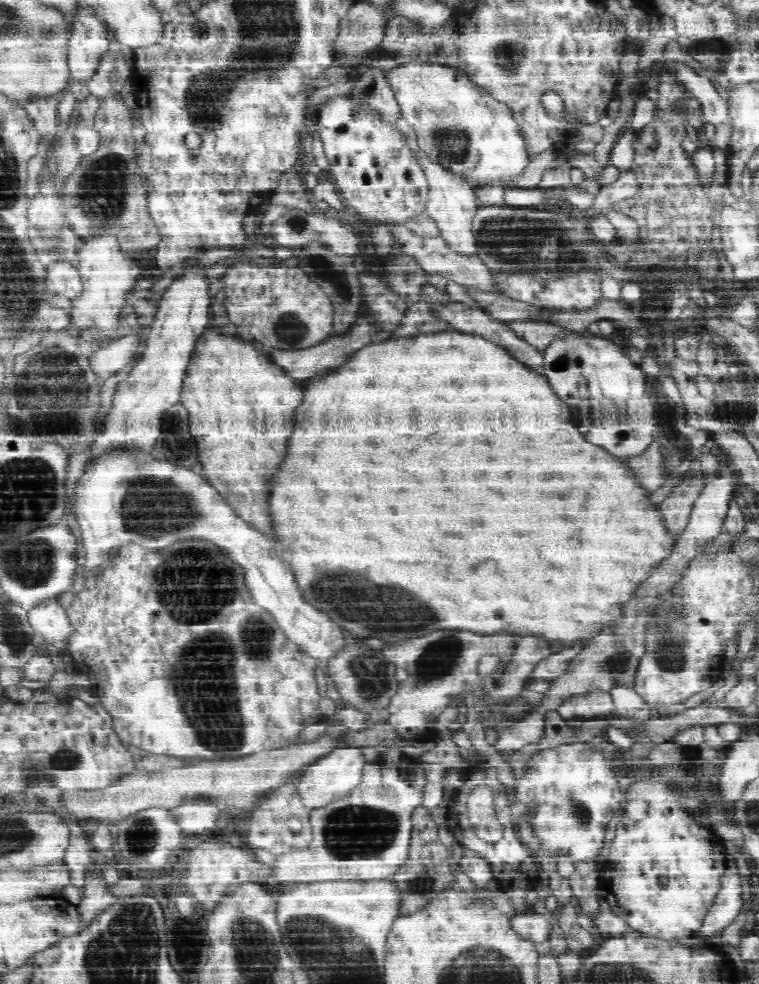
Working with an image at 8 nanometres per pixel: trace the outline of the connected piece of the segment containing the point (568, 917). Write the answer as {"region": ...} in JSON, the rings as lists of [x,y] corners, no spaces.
{"region":[[[550,895],[546,899],[545,904],[550,913],[555,913],[557,926],[562,929],[563,935],[566,937],[568,945],[570,945],[570,949],[578,953],[594,944],[594,940],[598,937],[598,934],[586,921],[580,918],[572,904],[562,907],[557,911],[556,906],[558,904],[555,903],[553,895]]]}

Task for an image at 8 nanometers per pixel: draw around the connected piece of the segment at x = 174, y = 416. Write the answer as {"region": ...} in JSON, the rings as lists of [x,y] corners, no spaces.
{"region":[[[178,401],[162,413],[162,434],[150,454],[155,460],[170,461],[186,468],[197,462],[198,447],[190,432],[188,409]]]}

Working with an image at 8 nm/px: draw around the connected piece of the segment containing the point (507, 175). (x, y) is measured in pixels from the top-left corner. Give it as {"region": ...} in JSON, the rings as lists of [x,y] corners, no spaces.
{"region":[[[403,60],[402,64],[388,72],[388,81],[396,93],[396,100],[407,120],[416,126],[420,146],[424,146],[434,158],[444,162],[444,166],[464,174],[478,184],[500,184],[510,186],[518,180],[530,162],[528,140],[522,126],[516,121],[512,108],[504,102],[496,101],[483,86],[472,82],[467,74],[440,63],[426,63]]]}

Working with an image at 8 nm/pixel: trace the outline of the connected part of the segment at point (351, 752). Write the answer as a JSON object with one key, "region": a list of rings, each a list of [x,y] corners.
{"region":[[[350,746],[336,748],[305,767],[291,783],[295,785],[296,792],[306,809],[312,811],[324,808],[332,802],[346,798],[346,795],[361,781],[364,761],[361,751],[356,748]]]}

